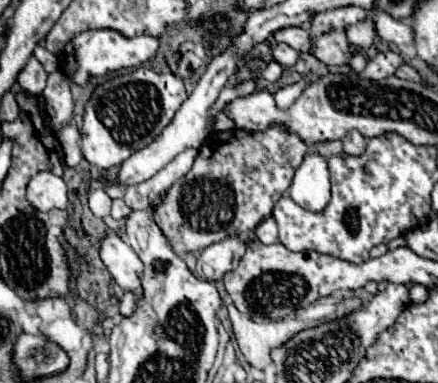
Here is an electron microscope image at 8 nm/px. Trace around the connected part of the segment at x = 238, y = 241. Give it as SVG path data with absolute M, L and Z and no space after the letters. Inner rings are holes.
M229 235L225 241L205 247L197 259L197 275L205 281L217 281L225 273L237 269L245 255L245 245L247 243L239 235Z

